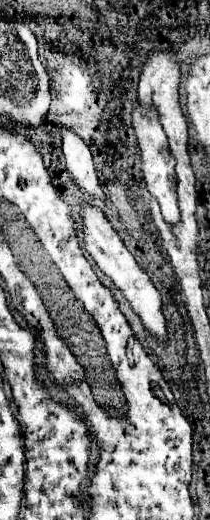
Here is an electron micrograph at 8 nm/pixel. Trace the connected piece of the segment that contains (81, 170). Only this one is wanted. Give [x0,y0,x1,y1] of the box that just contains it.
[63,130,107,200]

